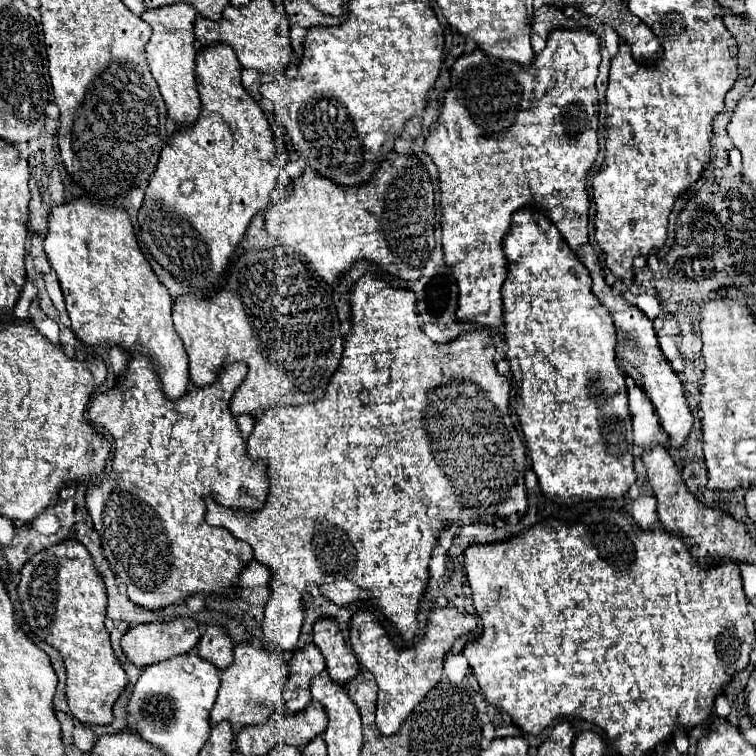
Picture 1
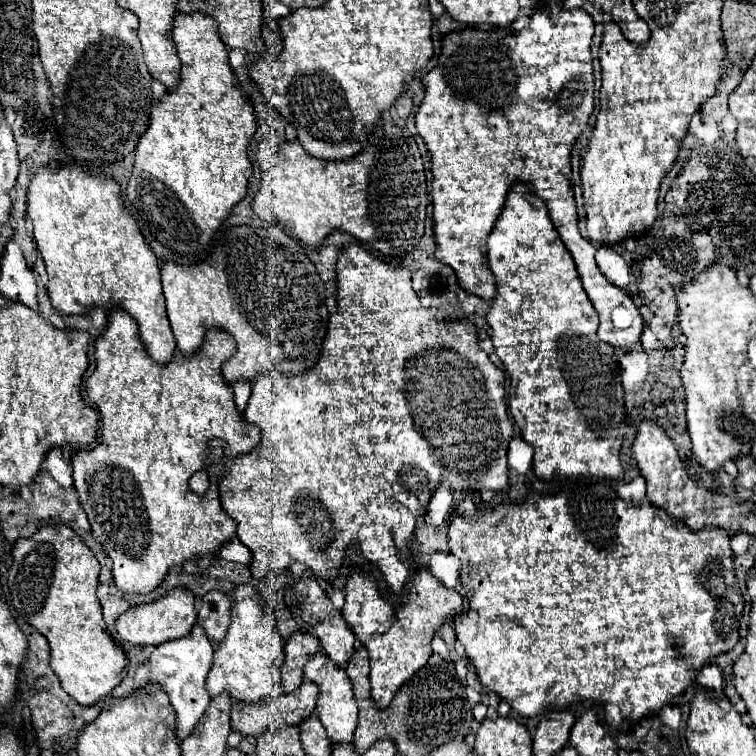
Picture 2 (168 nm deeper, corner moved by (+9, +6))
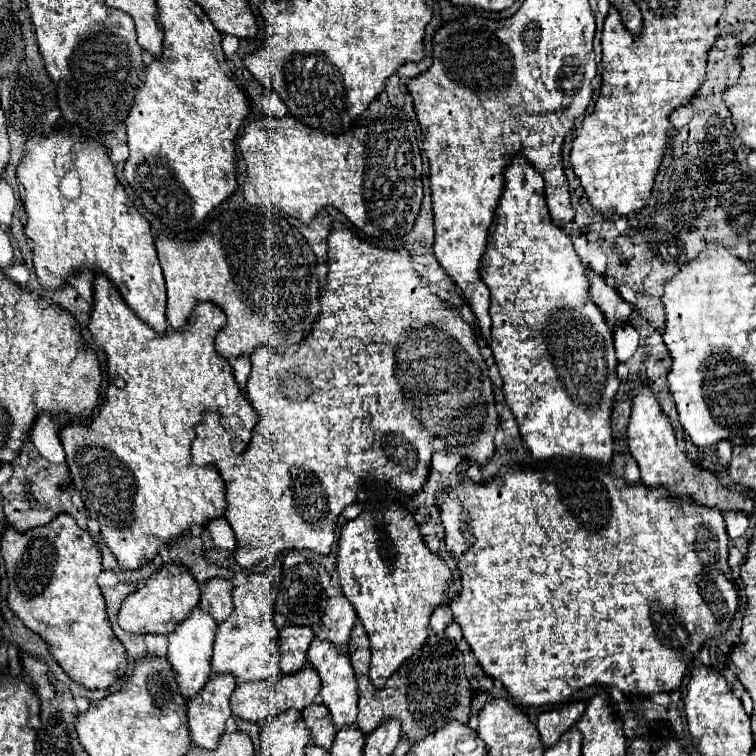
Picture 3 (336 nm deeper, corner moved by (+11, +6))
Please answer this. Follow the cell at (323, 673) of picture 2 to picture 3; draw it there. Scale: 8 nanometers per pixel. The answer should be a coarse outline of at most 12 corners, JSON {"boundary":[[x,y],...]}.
{"boundary":[[314,638],[322,704],[336,730],[354,726],[358,686],[348,650]]}

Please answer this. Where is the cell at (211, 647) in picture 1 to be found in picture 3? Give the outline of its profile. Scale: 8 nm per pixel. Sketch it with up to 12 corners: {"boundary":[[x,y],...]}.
{"boundary":[[212,578],[204,584],[200,608],[226,620],[232,606],[232,582]]}

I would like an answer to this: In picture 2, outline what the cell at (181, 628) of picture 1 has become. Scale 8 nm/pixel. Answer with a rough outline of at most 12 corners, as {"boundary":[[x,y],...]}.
{"boundary":[[194,594],[130,608],[116,630],[132,646],[184,638],[196,624]]}

